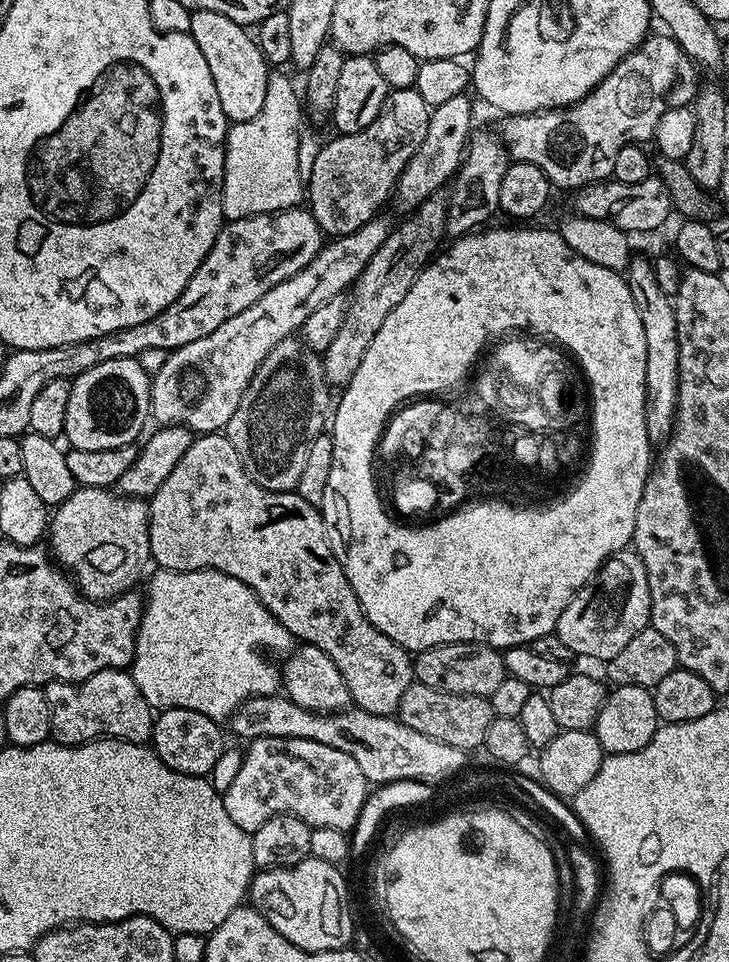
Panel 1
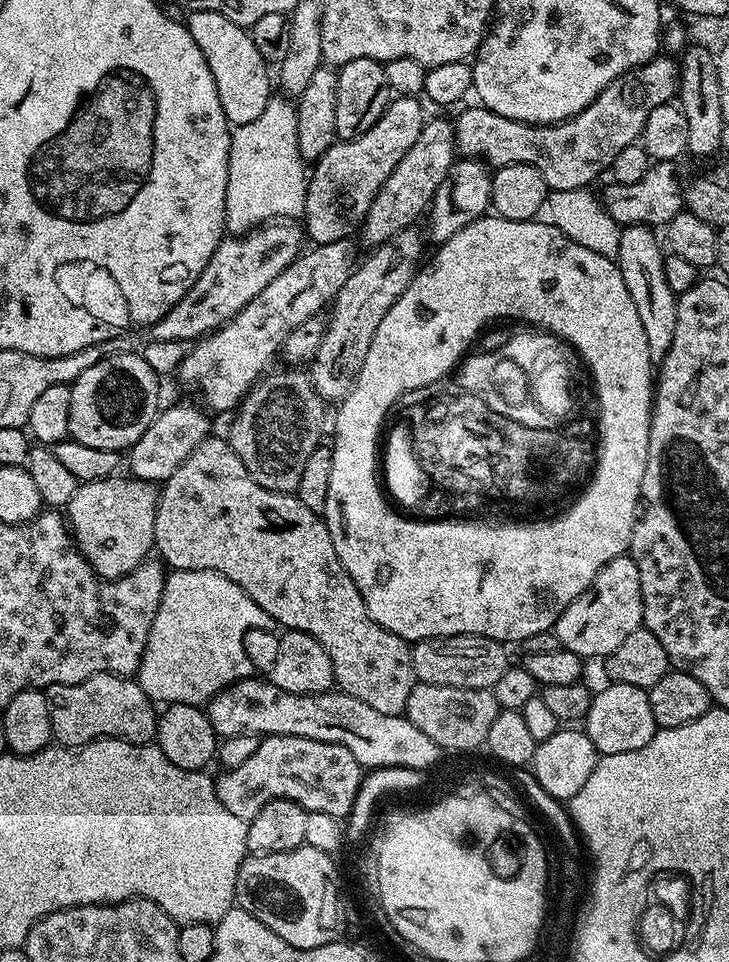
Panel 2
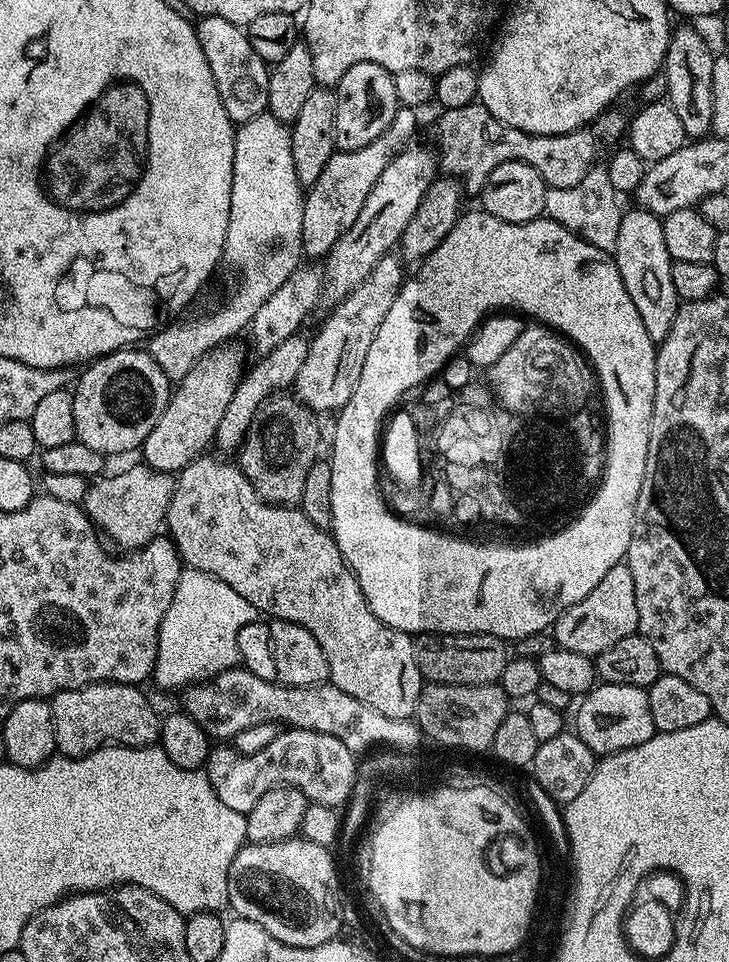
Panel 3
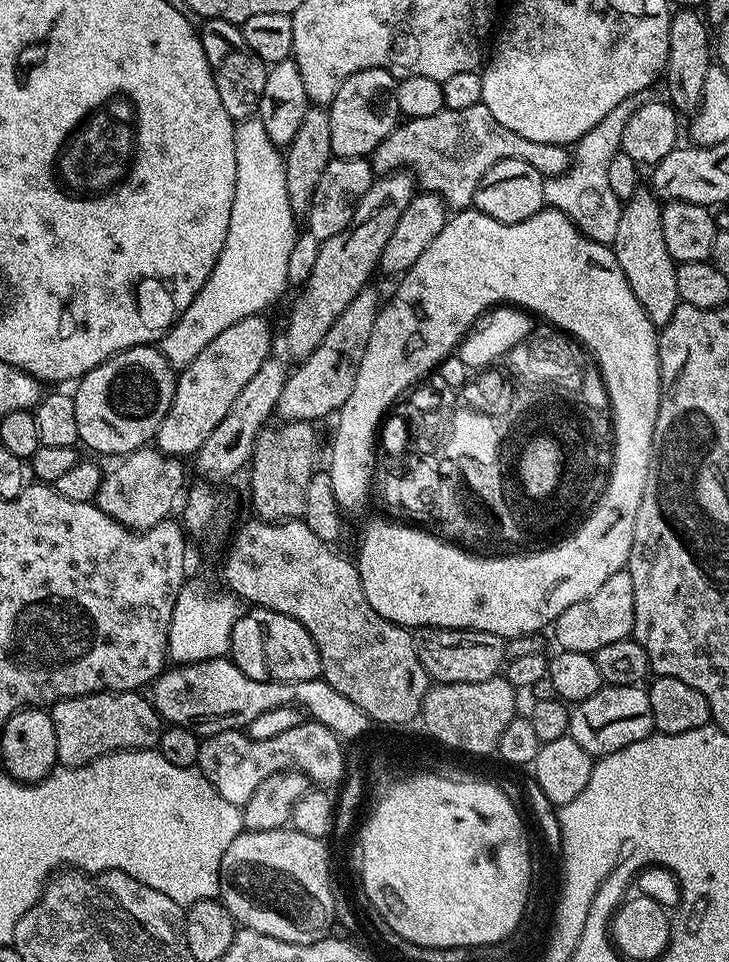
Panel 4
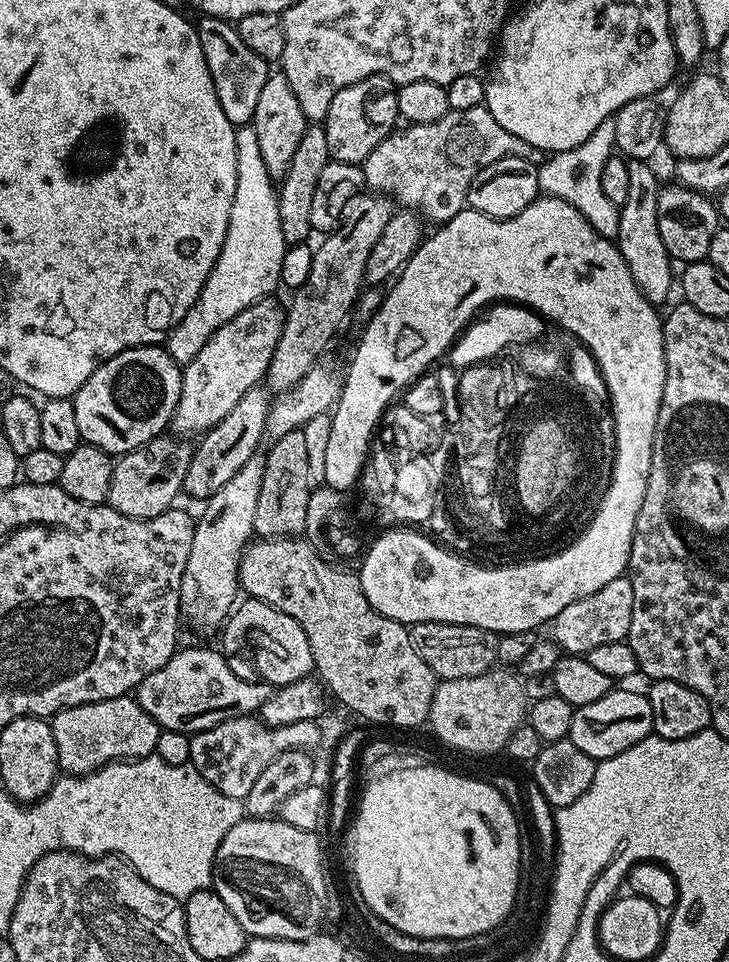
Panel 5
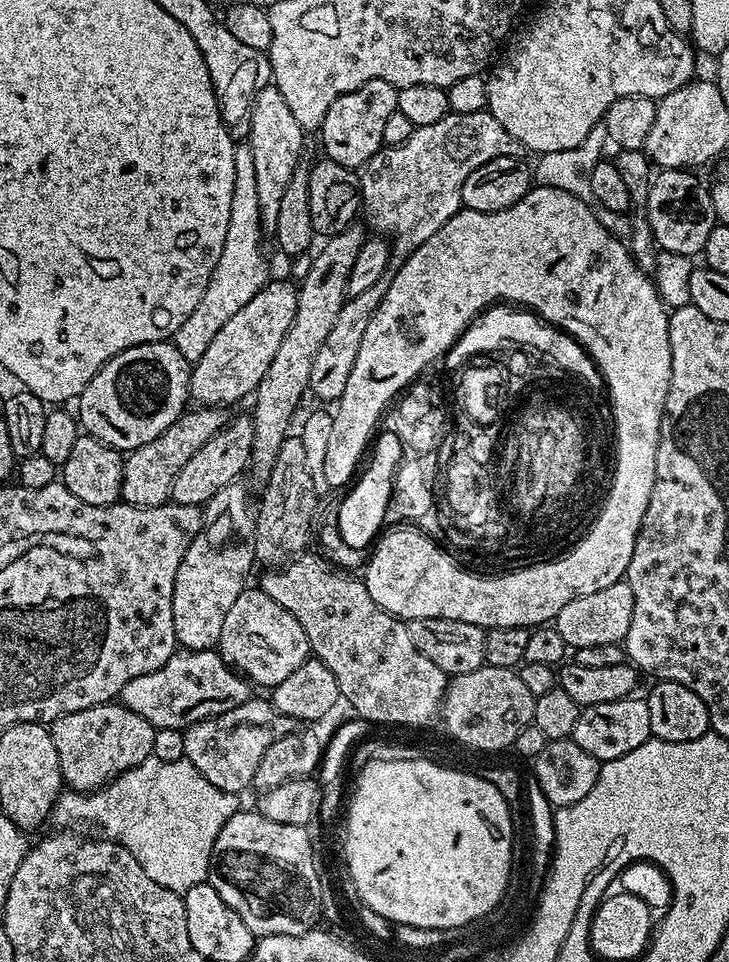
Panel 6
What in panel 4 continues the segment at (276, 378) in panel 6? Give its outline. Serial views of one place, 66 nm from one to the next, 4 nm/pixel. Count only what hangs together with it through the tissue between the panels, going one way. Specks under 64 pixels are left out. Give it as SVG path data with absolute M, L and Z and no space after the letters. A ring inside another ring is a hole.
M397 170L373 179L370 190L358 202L354 218L334 238L323 241L312 260L312 269L308 272L308 281L300 292L300 297L292 304L292 313L288 316L288 325L284 328L284 348L293 356L293 361L305 360L326 338L330 326L338 322L342 310L358 298L363 288L369 287L372 271L377 271L382 249L386 246L402 210L410 206L414 195L414 180L407 171Z

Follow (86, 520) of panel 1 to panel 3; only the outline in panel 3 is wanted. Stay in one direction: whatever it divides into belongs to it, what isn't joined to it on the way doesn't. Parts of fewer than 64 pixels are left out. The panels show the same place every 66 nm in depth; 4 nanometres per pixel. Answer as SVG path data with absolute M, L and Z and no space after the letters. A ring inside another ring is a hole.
M137 462L133 468L124 468L113 476L101 475L88 485L82 505L84 513L109 541L113 540L120 550L144 548L161 535L168 518L170 498L176 481L173 473L159 472L149 464Z

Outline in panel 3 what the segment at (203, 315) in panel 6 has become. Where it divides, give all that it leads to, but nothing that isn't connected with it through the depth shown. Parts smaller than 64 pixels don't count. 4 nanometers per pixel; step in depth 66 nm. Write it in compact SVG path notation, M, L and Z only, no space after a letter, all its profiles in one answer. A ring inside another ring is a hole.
M265 110L257 114L254 118L247 120L245 124L236 128L236 141L234 142L234 178L232 179L232 189L230 190L230 222L226 226L226 242L224 243L223 263L229 264L234 271L240 275L240 285L232 292L232 297L225 304L217 306L213 312L208 312L205 316L196 316L193 320L181 319L179 322L169 323L167 326L151 333L146 341L146 350L150 354L150 358L154 358L154 362L158 362L162 374L166 374L169 382L178 382L182 378L186 378L186 374L190 374L190 370L207 352L214 350L220 344L226 344L237 339L236 335L240 331L247 329L252 323L254 314L258 312L262 302L266 302L266 298L270 298L270 294L274 294L274 290L278 290L282 286L282 282L286 282L286 278L290 278L290 274L294 274L294 270L301 267L302 249L300 247L300 239L302 238L302 210L304 209L305 189L301 188L298 182L298 174L294 170L294 156L290 154L290 146L292 145L292 133L289 125L285 121L274 118L272 113Z

